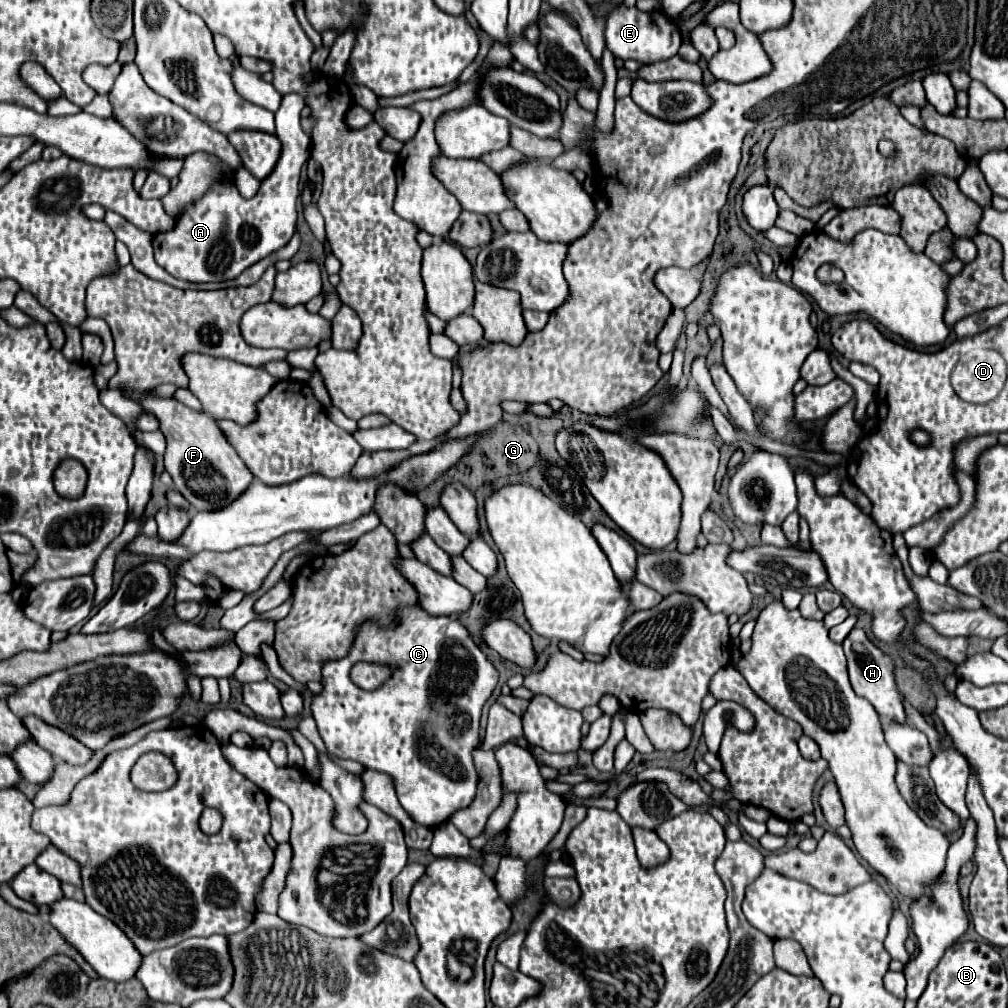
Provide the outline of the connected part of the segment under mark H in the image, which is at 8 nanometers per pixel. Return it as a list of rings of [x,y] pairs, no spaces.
[[[853,628],[851,634],[843,640],[843,650],[847,656],[847,668],[849,668],[849,680],[853,690],[869,700],[875,710],[879,712],[879,716],[885,722],[897,722],[897,724],[905,724],[905,710],[901,704],[901,694],[897,690],[895,678],[893,678],[893,662],[891,658],[887,658],[869,638],[861,628]]]

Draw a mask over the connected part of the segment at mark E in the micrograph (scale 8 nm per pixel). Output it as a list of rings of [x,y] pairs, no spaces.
[[[617,6],[607,14],[605,42],[607,42],[607,48],[617,58],[623,58],[623,60],[633,58],[645,64],[653,64],[653,62],[673,58],[679,52],[681,30],[663,12],[641,12],[637,8]]]

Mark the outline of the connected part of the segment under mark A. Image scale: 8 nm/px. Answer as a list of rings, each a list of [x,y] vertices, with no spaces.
[[[287,94],[283,96],[281,108],[275,112],[275,134],[281,140],[281,156],[273,168],[273,172],[261,180],[259,192],[245,200],[233,188],[231,182],[227,184],[215,184],[201,200],[197,200],[193,206],[189,206],[183,216],[175,222],[175,228],[163,234],[153,236],[153,248],[155,248],[155,262],[165,268],[169,274],[175,278],[187,280],[187,282],[223,282],[223,280],[233,280],[239,276],[245,268],[253,266],[255,262],[267,258],[269,254],[277,252],[283,248],[291,236],[295,234],[295,222],[297,222],[297,196],[299,196],[299,176],[301,176],[301,166],[309,158],[309,136],[301,126],[301,110],[305,102],[299,94]]]

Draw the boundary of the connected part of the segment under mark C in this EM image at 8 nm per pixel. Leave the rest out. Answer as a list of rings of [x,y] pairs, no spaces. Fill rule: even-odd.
[[[403,608],[399,626],[389,630],[363,624],[353,648],[341,660],[331,660],[323,668],[323,692],[313,698],[311,710],[319,734],[327,750],[339,758],[357,760],[367,768],[387,772],[395,780],[401,806],[413,822],[437,828],[447,822],[457,808],[471,806],[479,774],[473,764],[473,750],[479,748],[479,718],[485,700],[497,684],[497,670],[475,646],[469,632],[457,618],[429,616],[419,608]],[[355,662],[393,662],[393,676],[377,690],[367,692],[349,680],[349,670]]]

